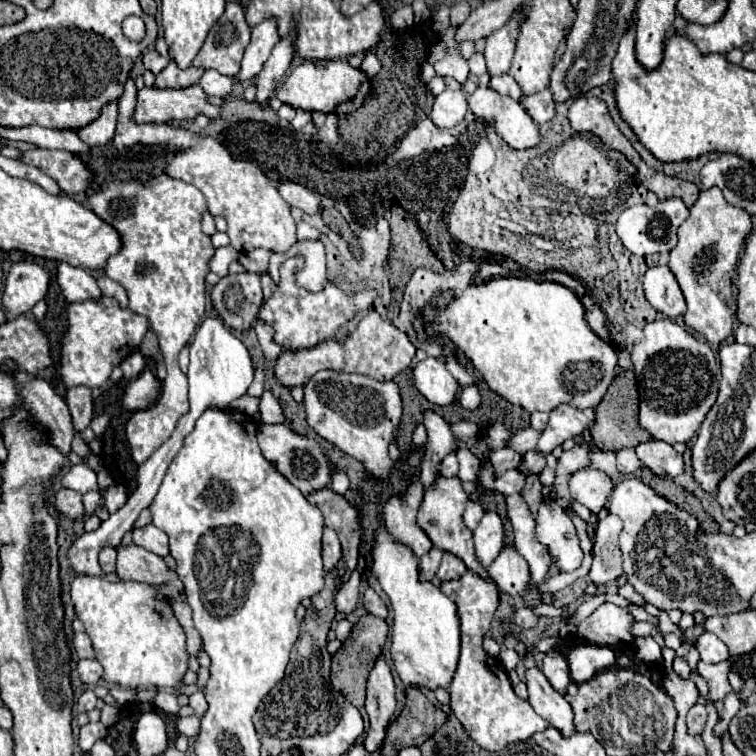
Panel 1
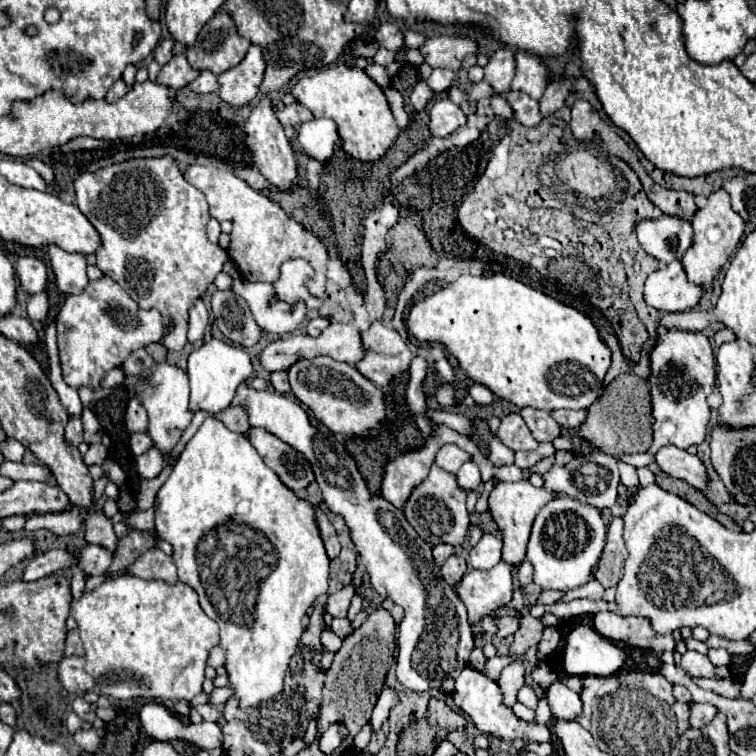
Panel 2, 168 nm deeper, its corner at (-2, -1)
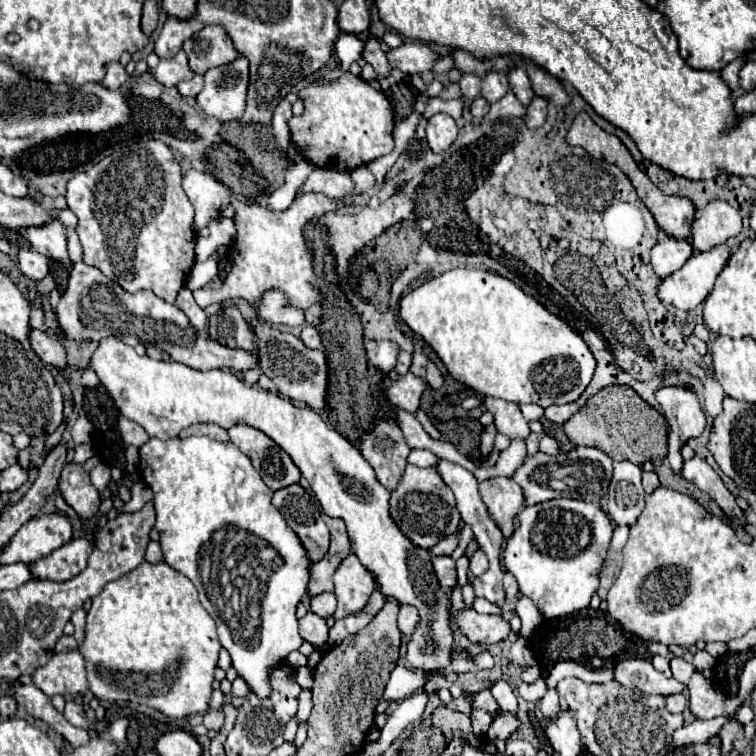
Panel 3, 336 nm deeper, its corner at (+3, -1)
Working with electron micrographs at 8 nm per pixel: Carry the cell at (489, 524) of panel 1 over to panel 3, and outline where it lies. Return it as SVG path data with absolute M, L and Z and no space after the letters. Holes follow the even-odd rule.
M478 549L478 551L474 553L474 557L470 559L470 571L472 571L474 577L480 577L486 569L488 569L488 557L486 557L484 551Z

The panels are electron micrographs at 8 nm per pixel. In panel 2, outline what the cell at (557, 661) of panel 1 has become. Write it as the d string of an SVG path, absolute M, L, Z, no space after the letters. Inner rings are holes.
M559 677L549 685L547 691L547 699L549 699L549 707L553 717L557 719L577 719L579 711L581 711L581 699L577 693L573 693L567 685L565 679Z

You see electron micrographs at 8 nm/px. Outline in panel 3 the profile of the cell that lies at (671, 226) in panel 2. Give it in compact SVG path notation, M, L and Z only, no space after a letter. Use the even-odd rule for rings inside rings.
M666 237L652 249L652 267L660 279L666 279L674 271L678 271L690 259L690 255L692 255L690 241Z

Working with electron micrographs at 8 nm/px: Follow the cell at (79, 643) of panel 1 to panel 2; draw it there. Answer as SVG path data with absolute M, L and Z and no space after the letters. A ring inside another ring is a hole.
M71 629L71 631L67 633L67 639L65 639L65 655L67 655L67 657L71 657L71 655L83 657L83 655L85 655L83 643L81 643L81 639L79 639L79 631L77 631L77 629Z

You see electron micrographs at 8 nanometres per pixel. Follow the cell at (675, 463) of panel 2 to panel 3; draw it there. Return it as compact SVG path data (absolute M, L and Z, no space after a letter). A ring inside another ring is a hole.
M690 459L684 461L684 469L682 469L682 477L686 481L692 481L696 487L700 487L704 493L708 493L718 505L720 509L730 515L730 517L738 517L742 525L746 525L746 517L744 511L738 507L734 495L728 491L728 487L724 485L724 481L720 479L720 475L704 461L704 459Z

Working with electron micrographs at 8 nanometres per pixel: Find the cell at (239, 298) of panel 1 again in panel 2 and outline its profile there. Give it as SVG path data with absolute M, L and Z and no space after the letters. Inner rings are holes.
M215 291L211 295L211 309L219 331L241 347L253 347L259 341L261 327L251 315L247 301L233 291Z

